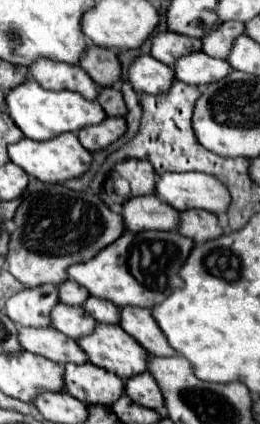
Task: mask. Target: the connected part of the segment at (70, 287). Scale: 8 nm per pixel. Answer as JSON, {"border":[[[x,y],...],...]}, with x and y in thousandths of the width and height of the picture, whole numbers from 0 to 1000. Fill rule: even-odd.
{"border":[[[242,663],[227,677],[227,705],[258,719],[319,719],[319,710],[342,700],[342,691],[327,686],[327,677],[312,677],[288,663]]]}

